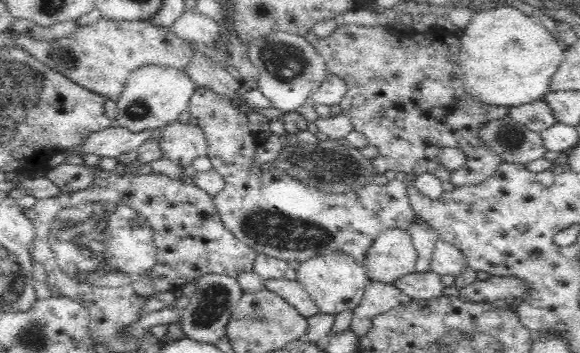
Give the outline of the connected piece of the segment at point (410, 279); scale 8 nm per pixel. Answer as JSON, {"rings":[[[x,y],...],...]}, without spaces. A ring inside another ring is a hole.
{"rings":[[[412,272],[393,282],[396,288],[412,299],[438,298],[444,295],[445,285],[440,275],[434,272]]]}

